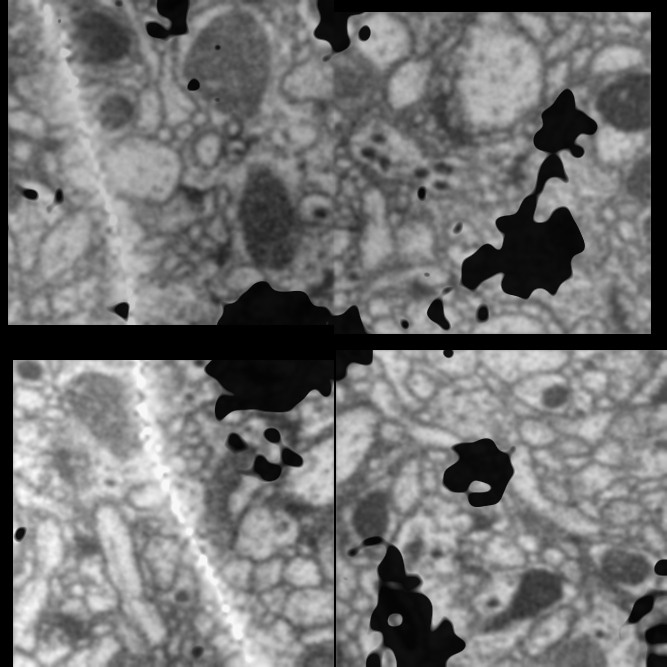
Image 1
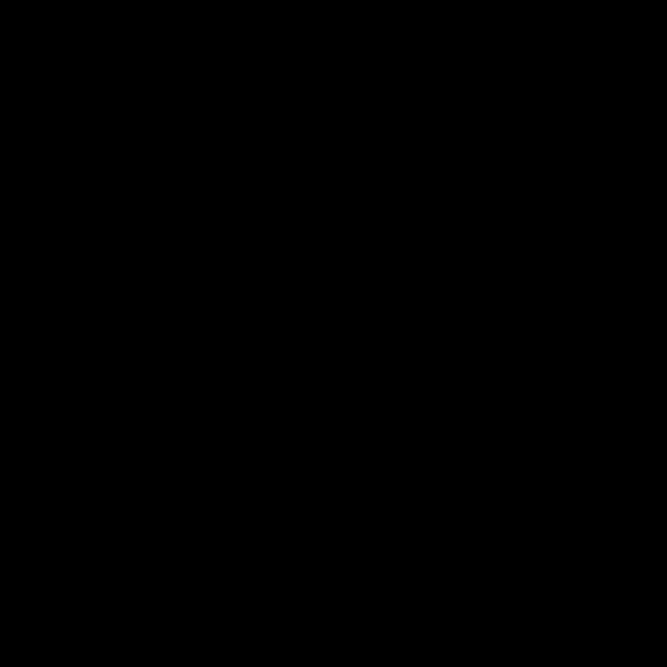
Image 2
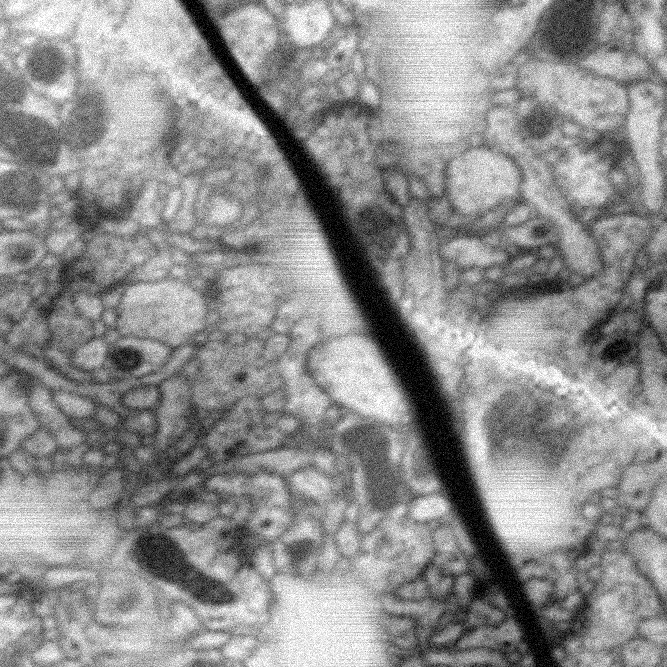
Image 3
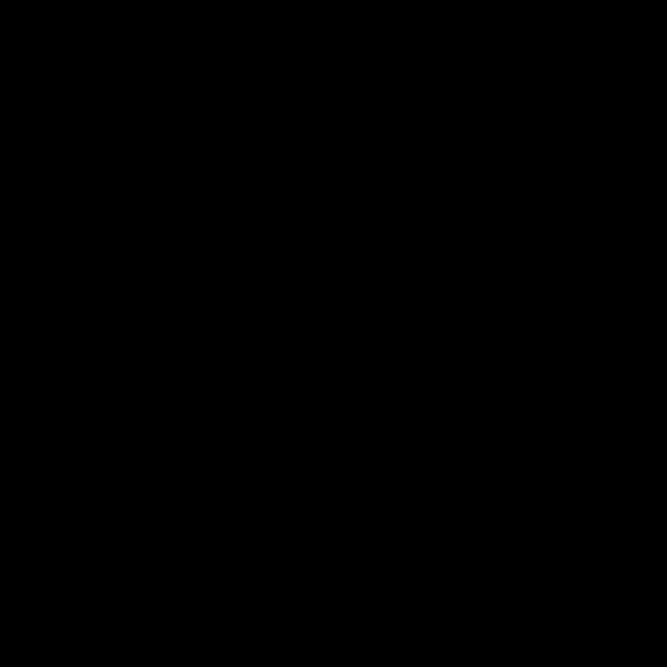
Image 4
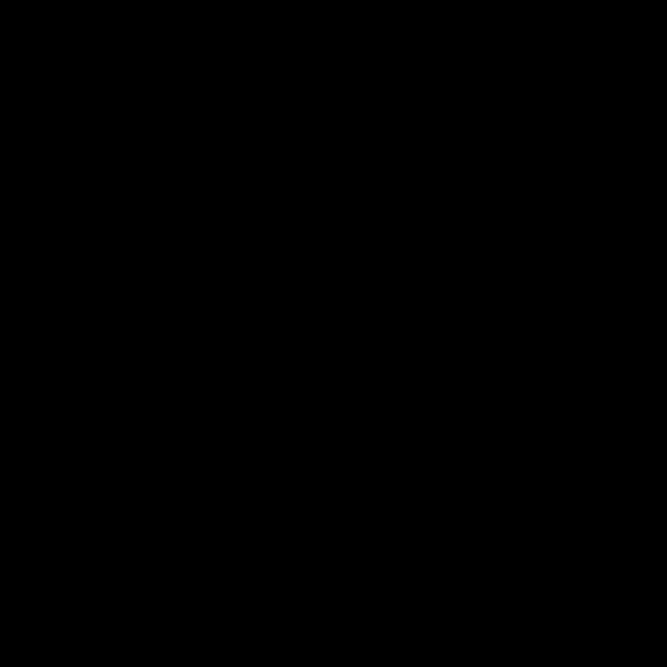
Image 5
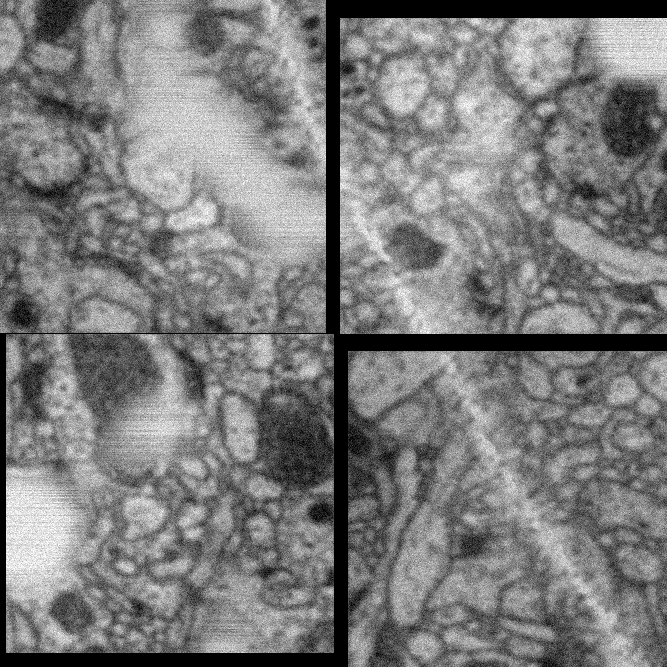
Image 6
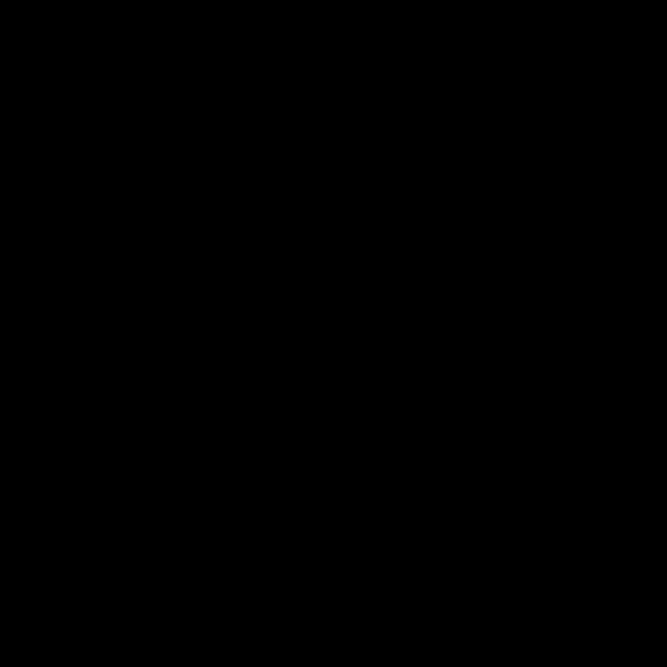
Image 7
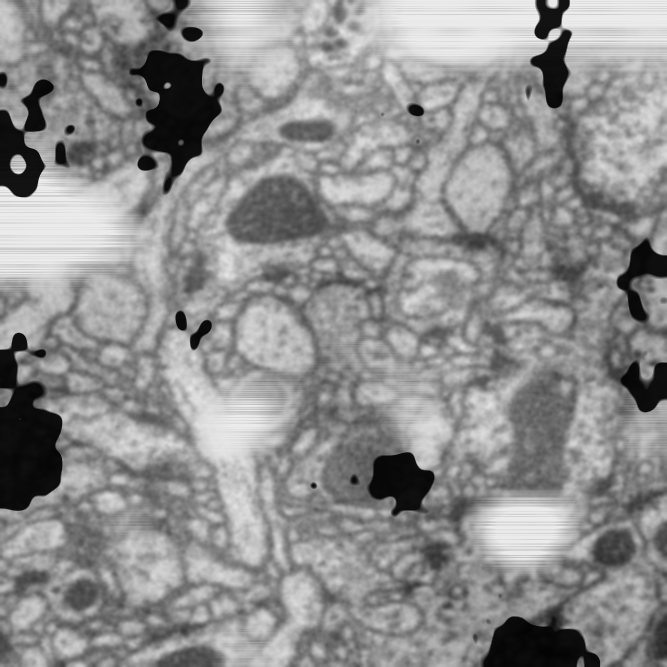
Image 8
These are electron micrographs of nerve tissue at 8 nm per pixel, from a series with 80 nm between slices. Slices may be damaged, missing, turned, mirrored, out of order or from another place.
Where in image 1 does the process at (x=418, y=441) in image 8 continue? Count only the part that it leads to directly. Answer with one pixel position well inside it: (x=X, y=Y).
(x=264, y=529)

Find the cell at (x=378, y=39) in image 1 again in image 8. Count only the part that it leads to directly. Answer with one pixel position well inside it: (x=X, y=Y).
(x=275, y=71)

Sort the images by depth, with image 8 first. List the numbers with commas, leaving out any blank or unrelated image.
8, 6, 3, 1

